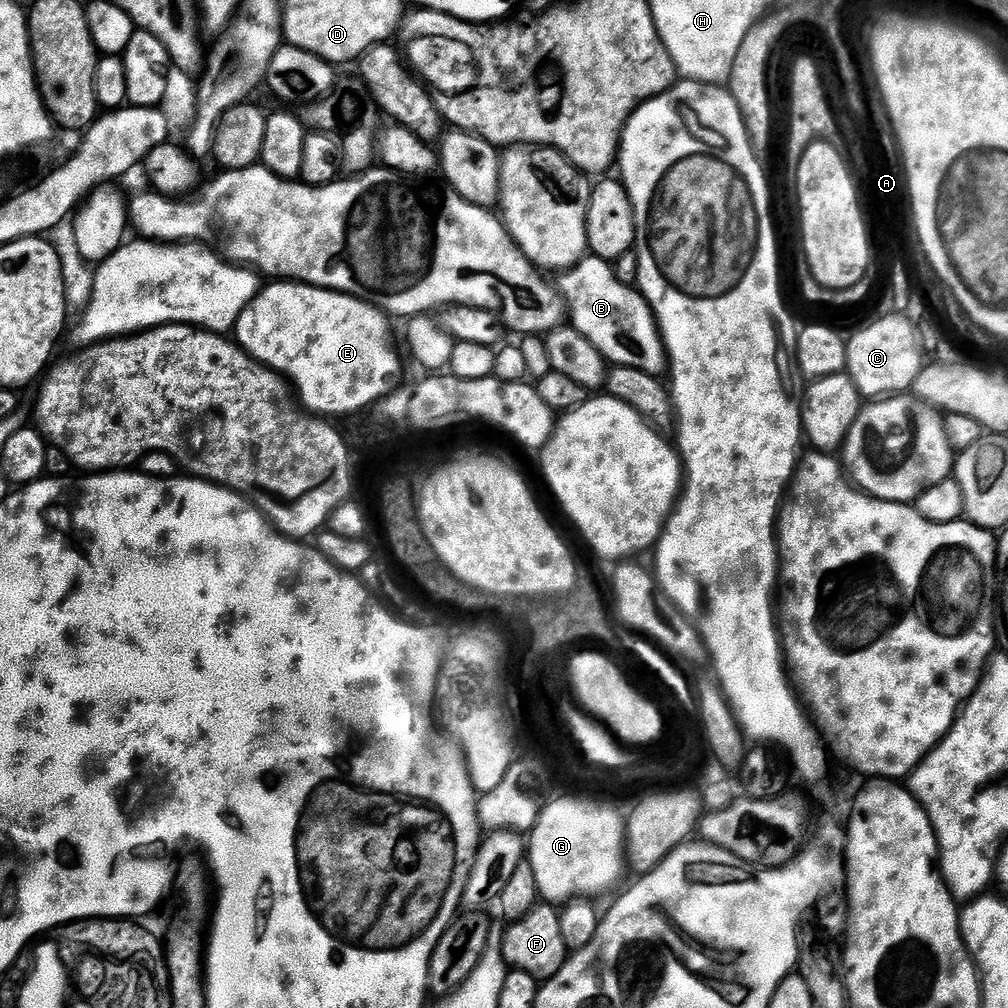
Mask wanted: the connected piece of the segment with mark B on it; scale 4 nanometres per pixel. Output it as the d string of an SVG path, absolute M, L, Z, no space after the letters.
M588 254L561 275L564 277L560 280L558 292L566 305L571 327L581 332L600 351L605 361L613 365L653 374L663 373L666 353L656 318L643 295L635 287L627 288L612 273L612 268L609 261Z

